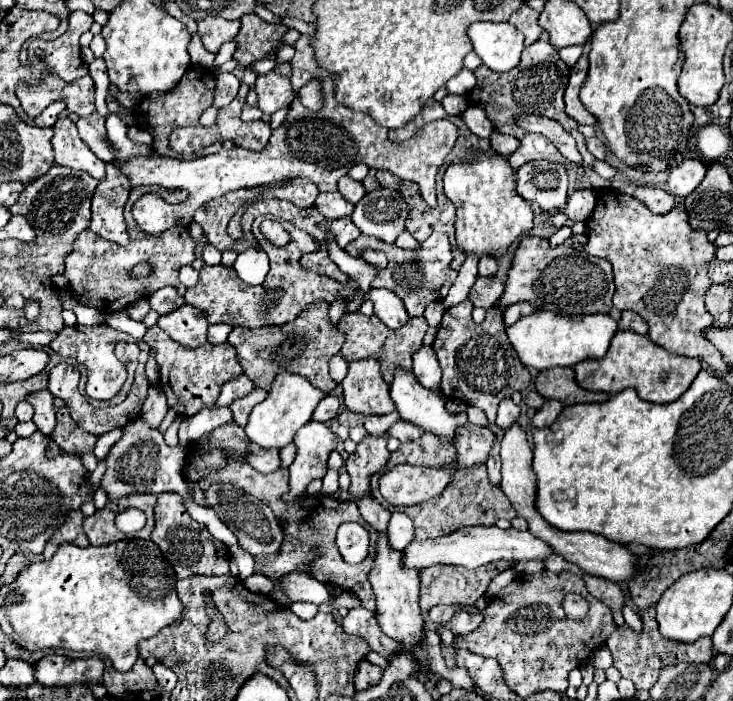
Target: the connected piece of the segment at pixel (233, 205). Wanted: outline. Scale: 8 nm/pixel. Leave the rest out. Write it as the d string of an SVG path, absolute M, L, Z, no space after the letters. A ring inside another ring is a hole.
M240 189L226 193L221 198L216 198L196 211L196 223L204 229L208 241L224 251L228 247L236 247L236 241L228 237L226 225L232 219L232 215L252 197L256 197L260 191L258 189ZM224 202L224 203L223 203Z

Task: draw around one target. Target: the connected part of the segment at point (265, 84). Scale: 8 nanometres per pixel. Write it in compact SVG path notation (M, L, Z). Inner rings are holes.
M278 65L268 75L260 75L254 83L254 91L258 95L258 107L262 113L272 115L274 111L288 107L296 93L290 87L290 65Z

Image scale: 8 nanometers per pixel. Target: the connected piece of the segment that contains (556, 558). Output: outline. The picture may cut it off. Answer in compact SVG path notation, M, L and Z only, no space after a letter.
M552 554L546 559L544 568L554 573L569 571L581 578L584 575L584 572L576 564L566 561L561 555L557 554Z

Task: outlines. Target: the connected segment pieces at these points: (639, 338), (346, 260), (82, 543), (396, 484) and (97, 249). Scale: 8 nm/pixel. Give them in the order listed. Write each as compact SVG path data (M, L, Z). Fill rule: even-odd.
M618 331L610 343L608 353L602 359L582 361L574 367L574 373L576 383L588 391L618 393L624 391L626 387L632 387L644 401L672 403L690 387L700 369L702 367L698 359L668 353L666 349L656 347L646 335L638 335L634 331Z
M328 231L326 233L326 249L330 251L330 259L352 279L356 279L360 283L360 289L362 291L368 291L370 289L370 283L372 279L376 277L376 269L372 265L368 265L366 261L362 259L356 259L356 257L350 257L344 249L340 249L336 245L336 239L334 235Z
M74 509L74 511L68 513L66 521L60 525L60 529L56 529L56 533L46 543L46 549L42 553L44 559L50 559L56 553L58 545L62 545L66 541L72 543L72 545L78 545L78 547L88 547L90 545L88 539L86 539L86 533L82 531L82 519L84 519L84 515L82 515L80 509Z
M400 465L380 477L380 493L390 505L416 505L438 497L452 477L452 469Z
M142 185L132 188L128 201L124 208L124 218L128 220L128 235L130 235L130 241L128 245L116 245L106 241L106 239L100 239L96 233L92 233L90 229L82 231L76 241L74 241L74 249L72 253L66 257L66 269L64 269L64 275L70 279L70 289L72 289L72 295L82 303L82 305L88 305L88 307L96 307L100 311L106 311L106 307L114 305L114 301L122 301L122 309L126 309L130 303L158 291L160 287L166 287L166 285L172 285L172 287L178 287L178 269L182 265L190 265L194 261L194 241L188 233L186 227L174 227L174 229L168 229L164 233L160 233L158 237L154 235L146 235L144 231L140 231L136 227L136 223L133 221L131 213L132 206L136 202L136 199L142 197L146 193L159 193L163 199L172 204L181 203L186 200L186 193L180 193L181 201L178 202L178 191L182 190L166 190L158 185ZM138 263L148 263L152 265L152 273L148 277L140 277L140 279L132 279L130 271L134 265Z

